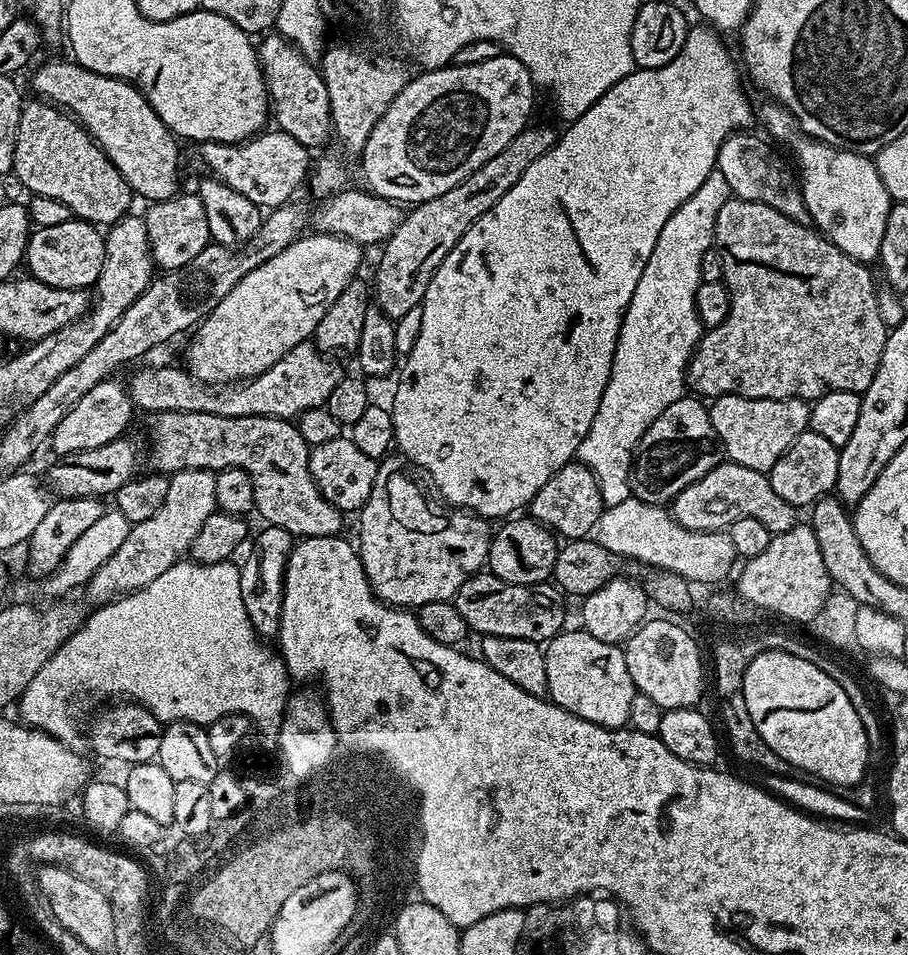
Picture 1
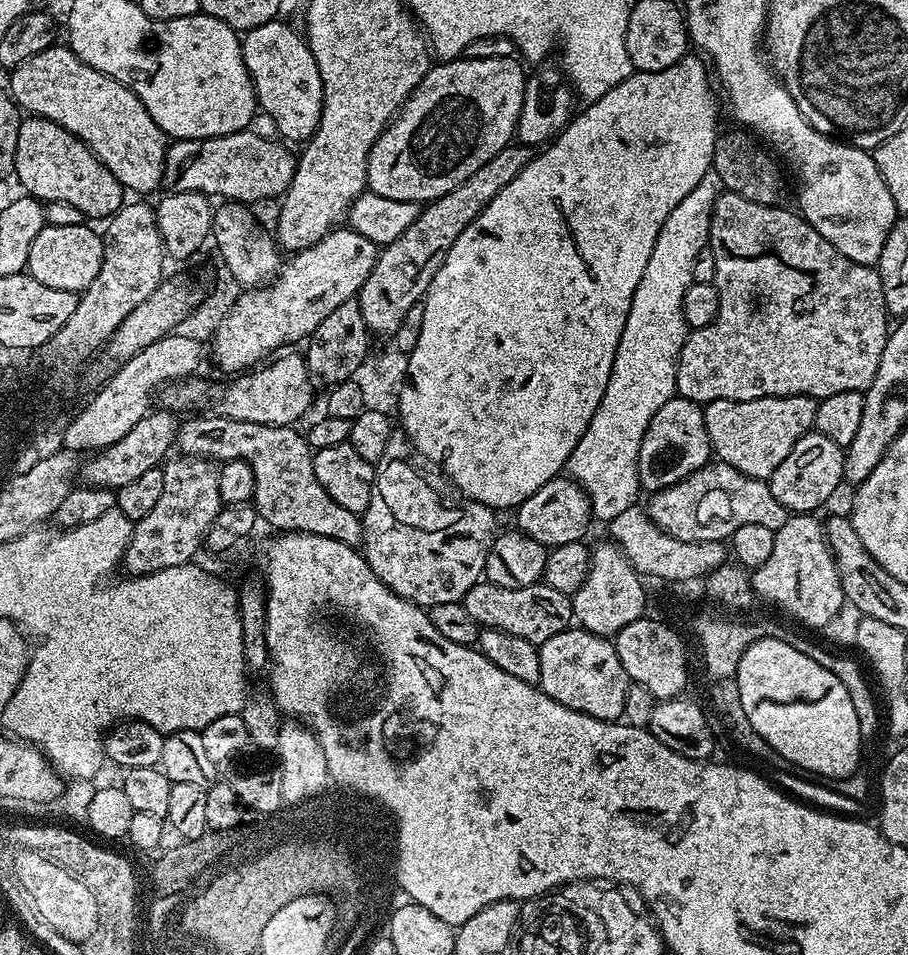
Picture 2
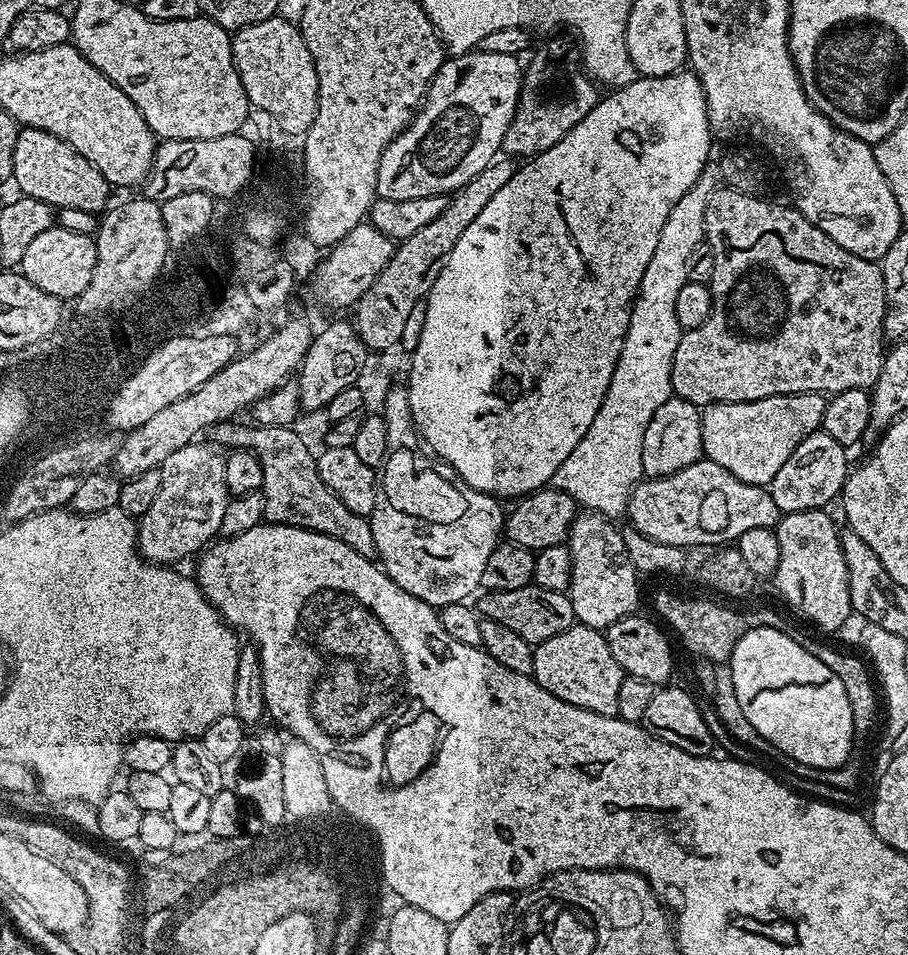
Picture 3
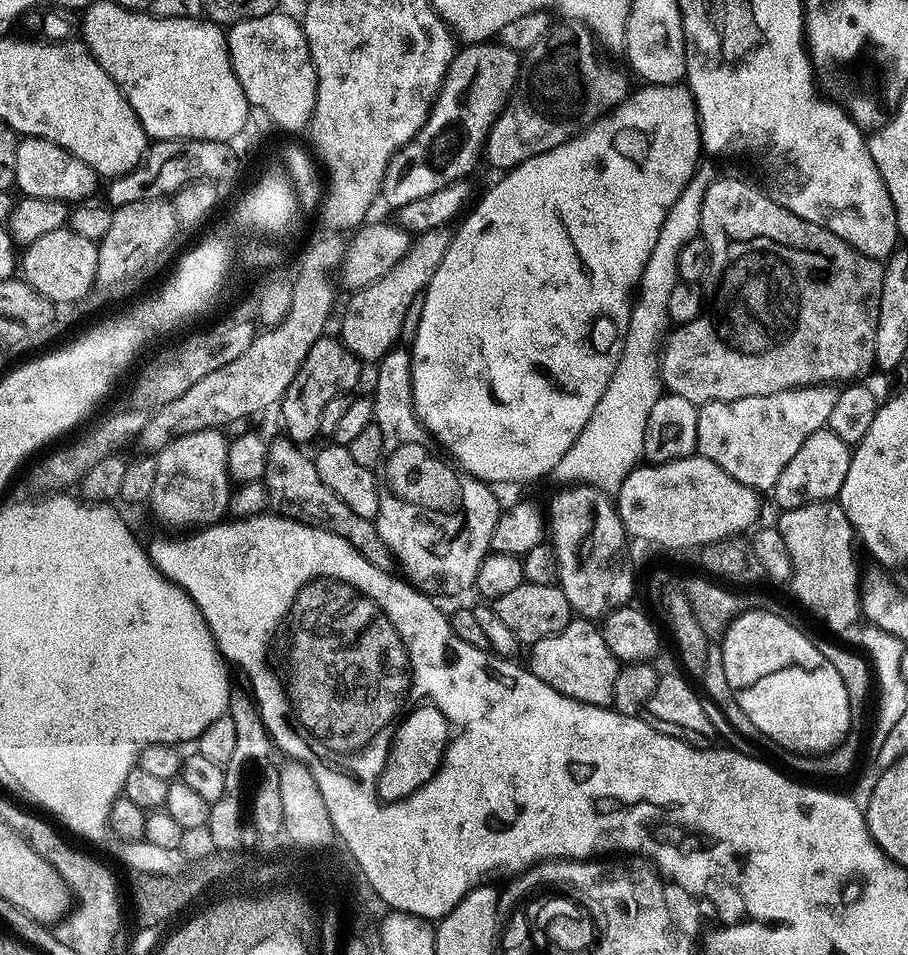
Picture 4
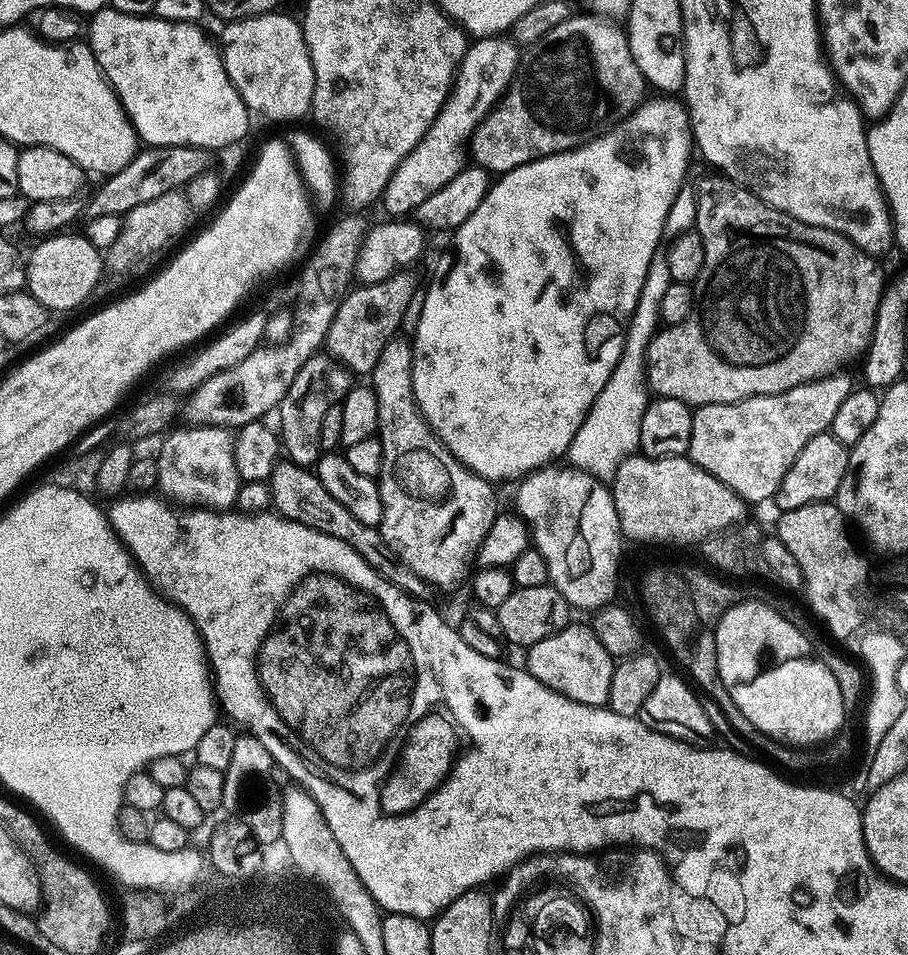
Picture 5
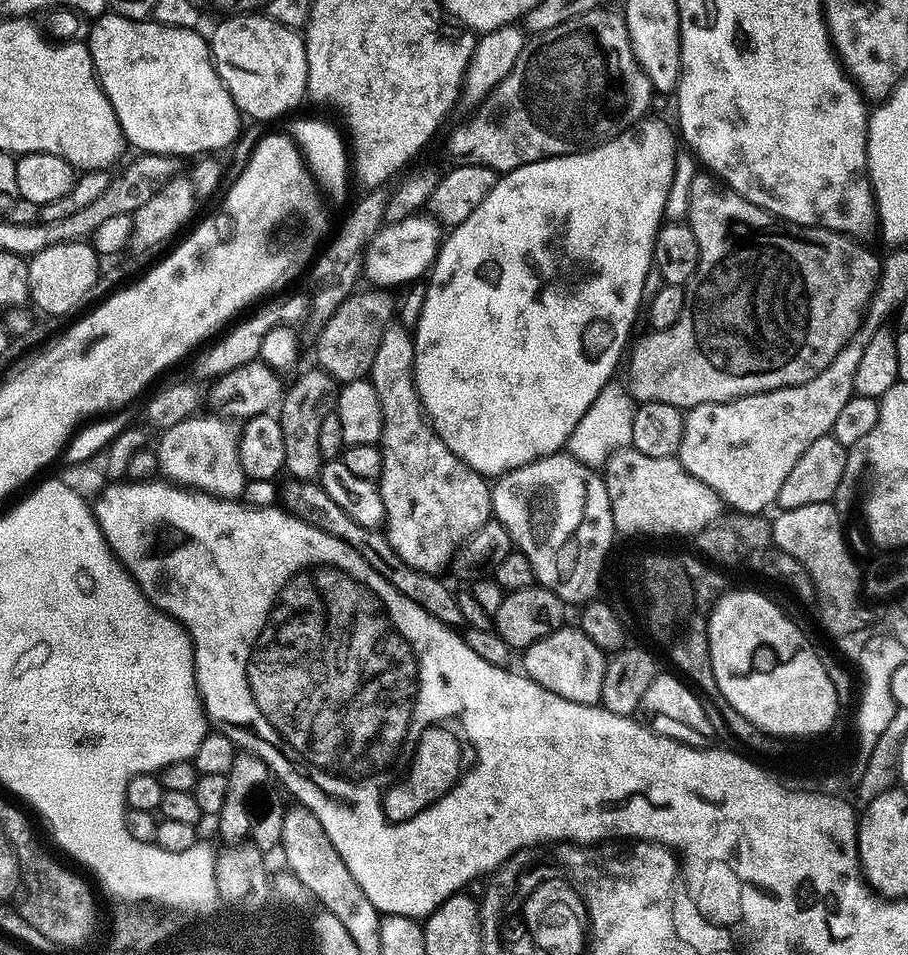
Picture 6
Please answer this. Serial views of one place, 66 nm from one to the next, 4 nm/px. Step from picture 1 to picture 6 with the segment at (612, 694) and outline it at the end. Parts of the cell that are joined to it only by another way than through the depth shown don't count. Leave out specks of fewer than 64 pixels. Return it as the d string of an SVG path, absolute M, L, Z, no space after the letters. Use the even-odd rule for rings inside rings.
M562 626L546 638L523 649L523 675L531 678L539 688L550 690L570 702L600 704L606 653L579 627Z

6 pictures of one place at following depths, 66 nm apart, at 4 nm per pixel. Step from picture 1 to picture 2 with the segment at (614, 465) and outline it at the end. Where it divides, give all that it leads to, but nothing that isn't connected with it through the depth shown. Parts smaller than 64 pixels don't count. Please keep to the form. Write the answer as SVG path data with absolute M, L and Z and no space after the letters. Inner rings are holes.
M710 170L702 174L698 186L694 186L694 190L690 190L674 210L670 210L670 218L662 222L658 242L654 242L650 262L646 262L646 274L642 274L632 299L606 394L602 394L602 402L598 402L598 410L594 410L586 434L582 434L568 459L567 475L588 493L592 514L597 521L612 521L624 510L638 504L636 495L642 492L638 474L642 438L649 428L650 419L677 393L676 359L690 331L682 312L683 300L686 290L694 282L694 258L709 247L714 206L723 191L723 180L716 172Z

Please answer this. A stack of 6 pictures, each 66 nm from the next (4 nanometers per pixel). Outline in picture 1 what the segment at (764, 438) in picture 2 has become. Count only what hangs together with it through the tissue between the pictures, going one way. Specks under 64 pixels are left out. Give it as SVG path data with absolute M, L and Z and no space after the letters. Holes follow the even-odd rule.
M718 396L710 404L723 455L731 463L765 474L803 432L809 431L809 409L806 400L755 400L745 396Z

